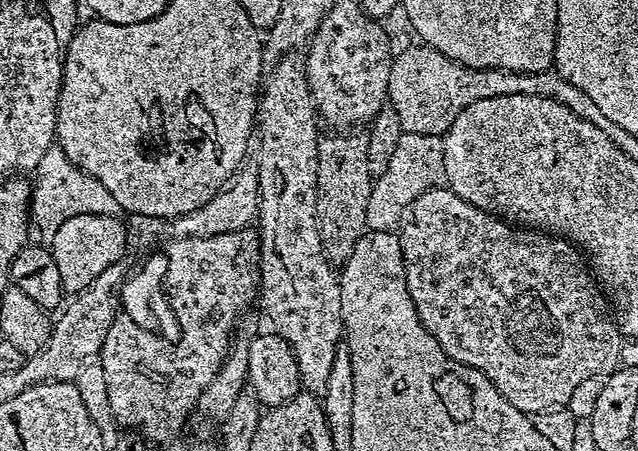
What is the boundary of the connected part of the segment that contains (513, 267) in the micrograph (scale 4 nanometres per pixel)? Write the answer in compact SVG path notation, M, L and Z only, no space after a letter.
M432 188L423 191L408 209L404 222L400 227L399 237L405 260L407 286L411 292L411 300L419 312L419 318L423 320L423 324L431 334L439 340L443 352L447 352L449 358L486 374L491 384L495 384L495 388L499 388L499 392L503 392L503 396L507 396L507 400L511 400L515 408L519 408L530 416L536 416L554 407L568 407L573 393L588 378L593 378L596 374L604 376L617 369L622 361L621 329L617 326L617 319L613 316L605 291L601 289L588 261L573 243L548 232L526 228L520 224L507 222L495 214L488 214L486 210L475 208L475 204L463 200L454 190L448 188Z

